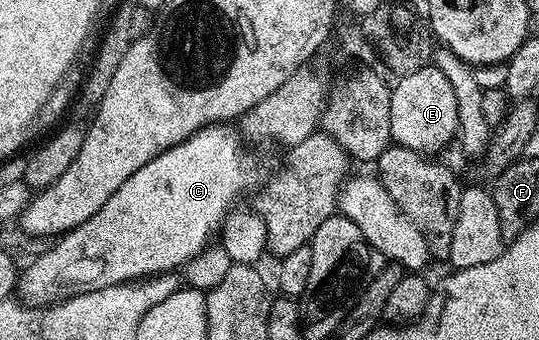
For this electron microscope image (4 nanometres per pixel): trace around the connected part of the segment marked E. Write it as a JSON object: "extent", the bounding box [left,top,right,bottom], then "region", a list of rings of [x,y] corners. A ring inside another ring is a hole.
{"extent":[390,64,459,154],"region":[[[428,64],[410,74],[402,73],[390,96],[390,136],[396,145],[411,148],[416,154],[437,153],[458,137],[459,112],[456,111],[454,88],[443,72]]]}

